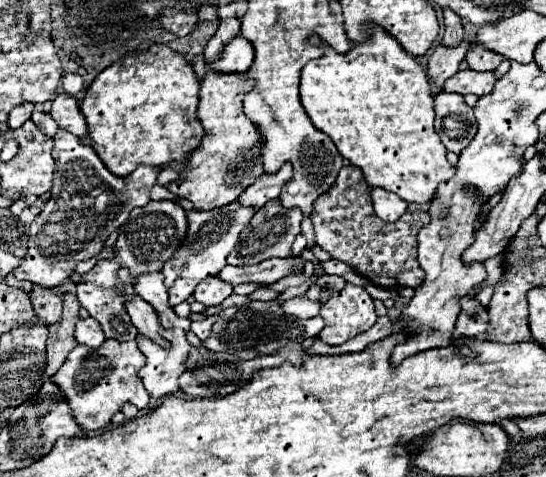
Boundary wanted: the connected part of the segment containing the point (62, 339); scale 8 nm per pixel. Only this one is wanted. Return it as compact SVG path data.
M64 294L64 312L60 322L48 326L50 334L48 334L48 342L46 342L46 356L48 356L48 366L44 376L52 378L58 368L64 364L64 358L78 346L76 338L74 338L74 326L78 322L78 310L80 310L80 302L74 294Z

